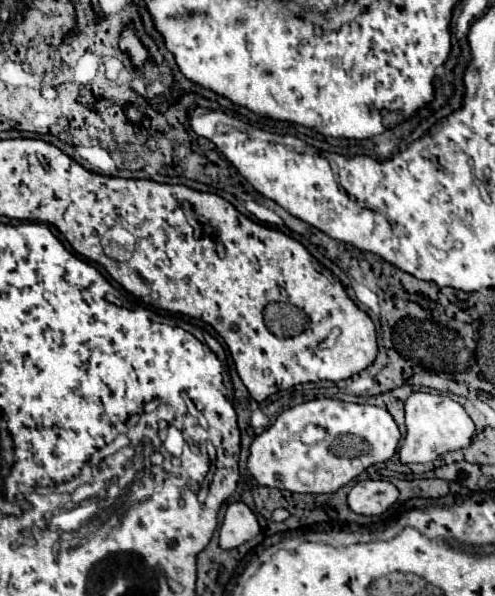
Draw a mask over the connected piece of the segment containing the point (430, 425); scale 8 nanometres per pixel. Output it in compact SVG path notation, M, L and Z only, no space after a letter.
M414 392L406 400L406 428L408 434L398 452L402 464L432 462L446 452L468 448L476 438L476 426L458 402L454 402L448 396L428 392Z

